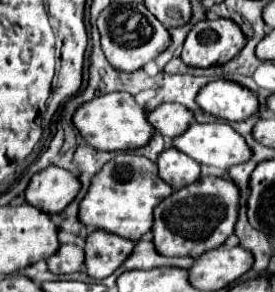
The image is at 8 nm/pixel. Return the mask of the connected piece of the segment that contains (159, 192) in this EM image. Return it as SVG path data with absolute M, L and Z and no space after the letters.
M123 153L107 163L101 173L97 173L97 179L91 181L89 193L79 205L79 219L87 225L87 229L103 229L119 237L139 241L149 235L153 227L155 207L171 193L173 187L157 175L157 163L147 157Z

